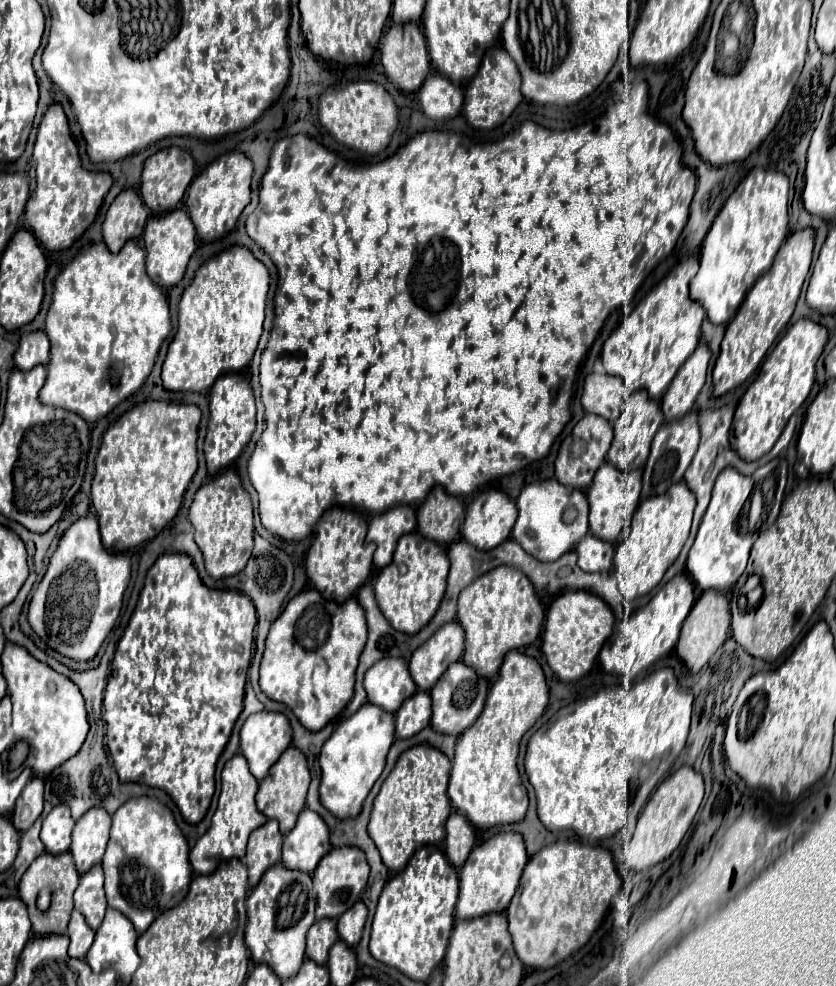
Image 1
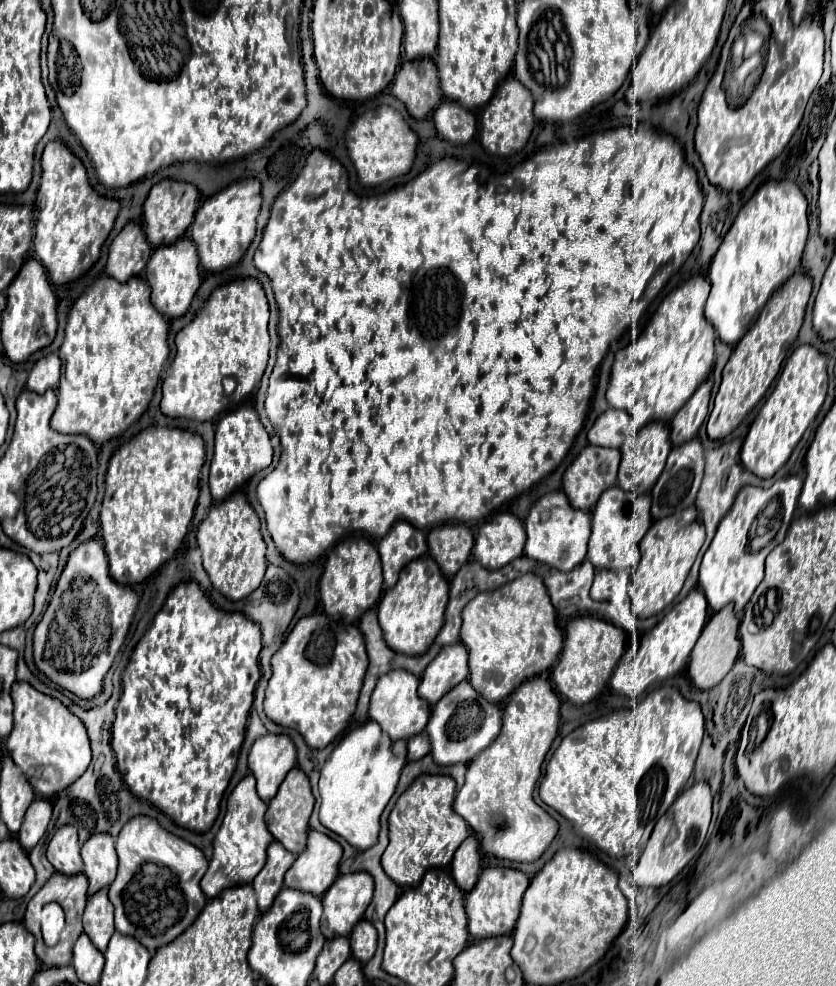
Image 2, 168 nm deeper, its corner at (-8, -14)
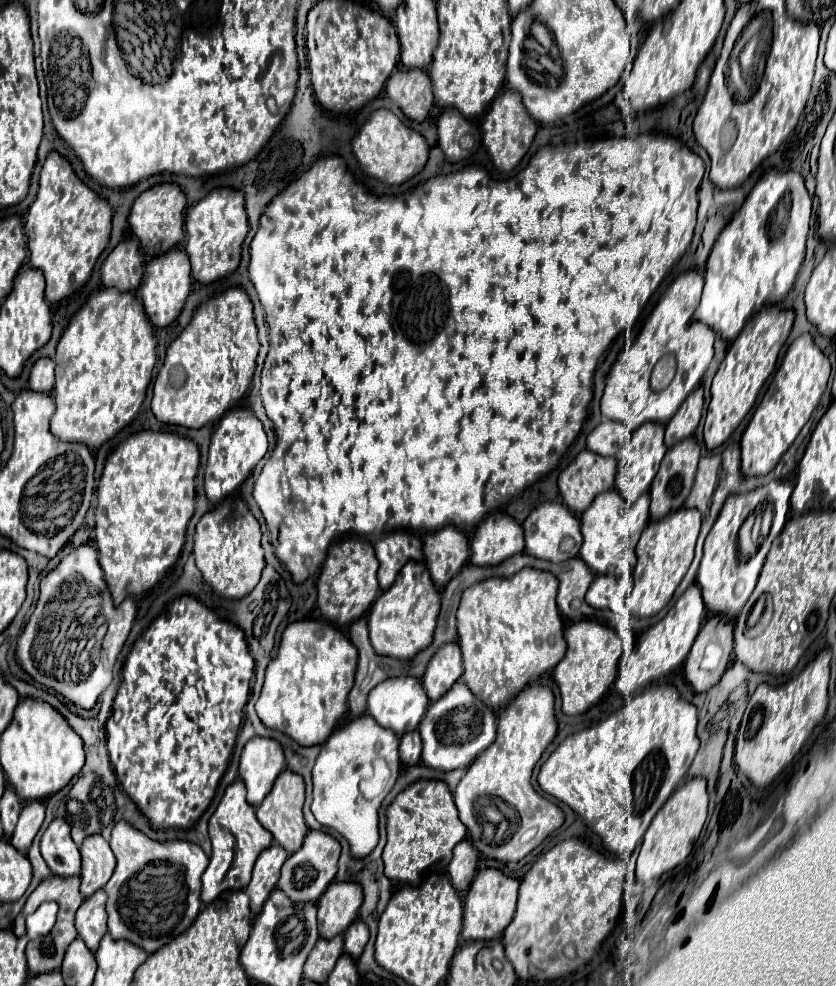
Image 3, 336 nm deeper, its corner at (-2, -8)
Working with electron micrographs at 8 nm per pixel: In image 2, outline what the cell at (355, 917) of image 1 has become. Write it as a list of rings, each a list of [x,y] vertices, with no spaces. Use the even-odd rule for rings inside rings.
[[[361,920],[353,926],[351,934],[349,934],[349,942],[351,942],[351,952],[359,962],[367,962],[373,958],[375,950],[377,950],[377,930],[373,928],[371,922]]]

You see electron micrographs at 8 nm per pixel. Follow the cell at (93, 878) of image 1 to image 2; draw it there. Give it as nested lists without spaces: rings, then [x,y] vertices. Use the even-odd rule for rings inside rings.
[[[101,888],[93,896],[89,896],[85,914],[83,914],[83,930],[97,946],[97,950],[107,950],[107,942],[115,932],[113,926],[113,906],[107,898],[107,888]]]

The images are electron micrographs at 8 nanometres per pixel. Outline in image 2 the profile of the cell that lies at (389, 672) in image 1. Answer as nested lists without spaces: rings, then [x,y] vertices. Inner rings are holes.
[[[391,670],[383,678],[379,678],[373,694],[371,694],[371,718],[381,726],[381,730],[391,738],[411,738],[411,734],[419,734],[425,730],[429,720],[429,704],[417,694],[419,678],[407,670]]]

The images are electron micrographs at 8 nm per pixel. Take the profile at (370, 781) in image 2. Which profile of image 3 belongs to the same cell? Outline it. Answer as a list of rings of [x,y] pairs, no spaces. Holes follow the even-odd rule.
[[[365,714],[349,722],[345,728],[335,730],[327,742],[321,746],[321,752],[315,760],[315,766],[311,770],[313,774],[313,802],[311,812],[327,828],[337,830],[351,846],[353,858],[365,858],[373,852],[373,848],[379,842],[379,806],[383,798],[391,792],[397,776],[401,770],[399,762],[399,738],[395,732],[389,732],[387,728],[381,728],[373,716]],[[375,758],[385,758],[391,768],[391,780],[387,788],[373,800],[367,800],[359,792],[361,778],[367,776],[367,770],[371,768],[371,762]]]

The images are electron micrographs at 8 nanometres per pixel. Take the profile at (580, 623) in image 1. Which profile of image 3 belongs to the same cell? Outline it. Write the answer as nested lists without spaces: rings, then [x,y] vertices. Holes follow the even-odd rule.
[[[577,622],[565,630],[567,640],[567,654],[559,666],[555,666],[553,676],[559,684],[561,698],[563,698],[563,712],[565,714],[583,714],[599,698],[617,678],[617,662],[621,658],[621,640],[615,630],[601,626],[597,622]]]

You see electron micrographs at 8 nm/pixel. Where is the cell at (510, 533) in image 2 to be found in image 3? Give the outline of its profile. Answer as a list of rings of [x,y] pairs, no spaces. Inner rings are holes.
[[[493,512],[485,518],[485,524],[479,524],[479,528],[471,540],[471,560],[469,562],[473,566],[497,566],[503,560],[523,552],[523,548],[525,548],[525,540],[523,540],[521,526],[505,512]]]

